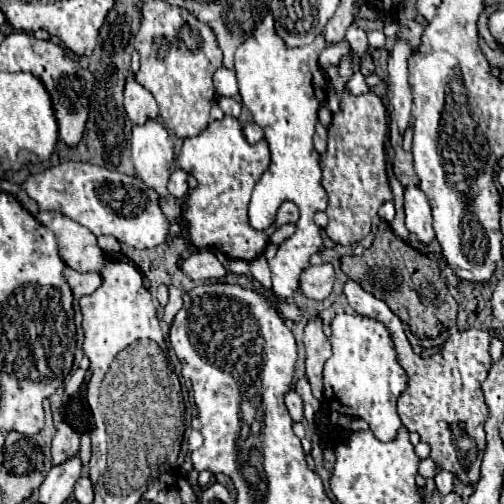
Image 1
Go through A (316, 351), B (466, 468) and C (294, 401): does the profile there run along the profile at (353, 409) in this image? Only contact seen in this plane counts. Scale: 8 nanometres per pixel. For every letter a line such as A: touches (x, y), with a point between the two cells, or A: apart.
A: touches (324, 365)
B: touches (398, 360)
C: apart

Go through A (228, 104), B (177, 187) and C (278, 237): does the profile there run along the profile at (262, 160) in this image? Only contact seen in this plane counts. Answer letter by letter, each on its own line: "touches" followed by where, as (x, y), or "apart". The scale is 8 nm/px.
A: touches (231, 115)
B: touches (184, 171)
C: touches (279, 227)

